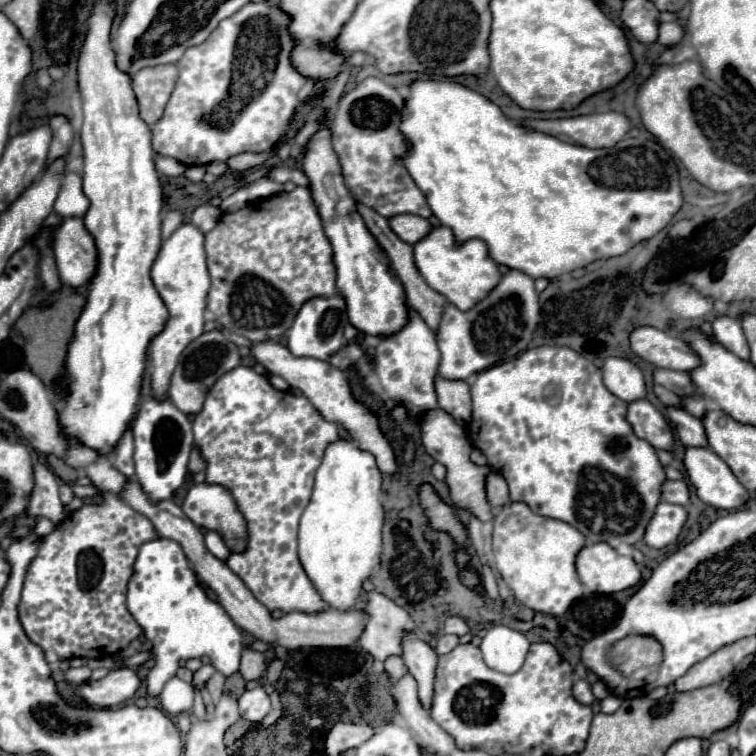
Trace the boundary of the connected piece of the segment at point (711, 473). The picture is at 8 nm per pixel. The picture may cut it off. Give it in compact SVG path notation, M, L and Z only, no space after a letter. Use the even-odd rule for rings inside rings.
M687 446L685 454L683 454L683 466L685 466L685 472L687 472L687 480L695 488L699 500L705 502L705 504L709 504L709 506L713 506L713 508L735 510L735 508L739 508L749 498L749 492L735 478L735 474L731 472L731 468L709 448Z

